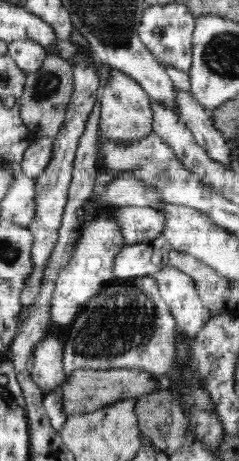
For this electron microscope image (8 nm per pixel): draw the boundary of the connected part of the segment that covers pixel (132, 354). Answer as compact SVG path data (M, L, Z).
M153 276L138 277L128 279L126 284L113 285L109 283L104 289L97 295L90 297L90 300L85 304L82 310L78 313L78 316L74 318L74 322L71 322L68 329L64 332L65 346L63 349L63 366L66 377L73 374L77 369L89 369L89 370L140 370L154 375L154 377L174 377L177 370L177 337L181 334L179 328L176 326L176 319L170 312L170 307L166 304L165 296L157 285L156 279Z

